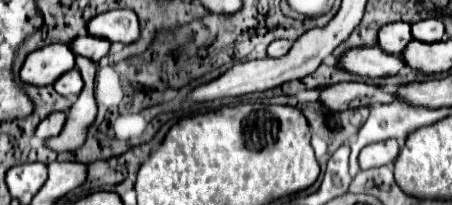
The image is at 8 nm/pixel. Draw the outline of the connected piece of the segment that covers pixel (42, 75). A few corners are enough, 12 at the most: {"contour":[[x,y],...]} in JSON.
{"contour":[[64,43],[32,51],[20,77],[50,85],[74,69],[74,53]]}

